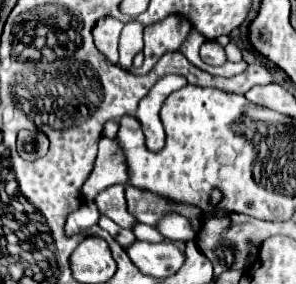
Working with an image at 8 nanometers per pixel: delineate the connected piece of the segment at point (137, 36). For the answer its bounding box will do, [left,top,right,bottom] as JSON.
[119,21,143,69]

